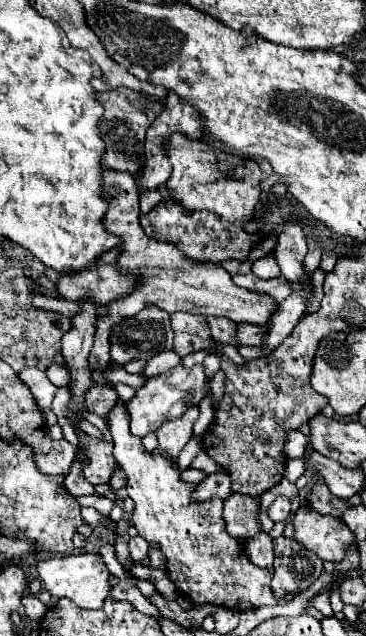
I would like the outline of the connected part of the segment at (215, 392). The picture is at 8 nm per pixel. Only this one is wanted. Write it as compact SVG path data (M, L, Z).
M220 369L214 376L212 382L211 382L211 392L213 396L213 408L215 409L218 405L218 402L222 398L224 394L224 381L225 381L225 374Z

